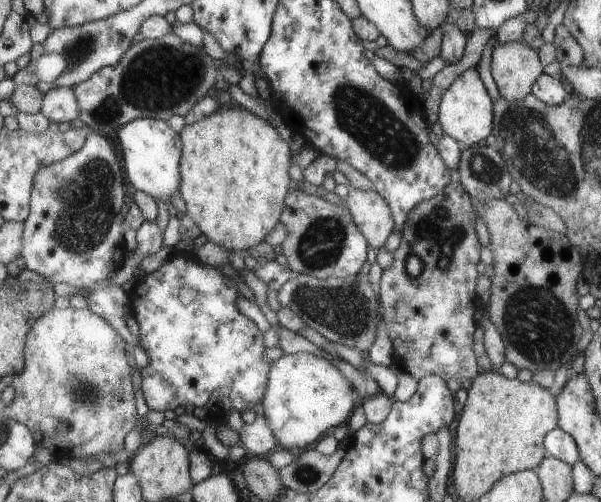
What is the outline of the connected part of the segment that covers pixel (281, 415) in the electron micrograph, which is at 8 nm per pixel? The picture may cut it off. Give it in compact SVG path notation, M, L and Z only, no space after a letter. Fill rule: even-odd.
M307 352L286 354L273 362L262 408L280 448L300 451L338 425L345 425L355 409L355 400L352 381L328 359Z

